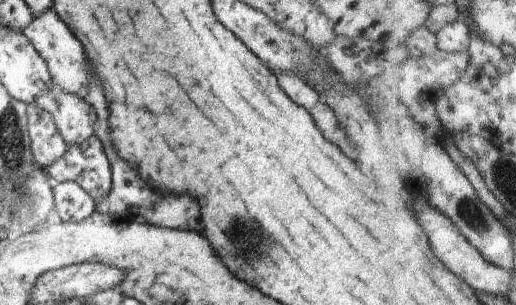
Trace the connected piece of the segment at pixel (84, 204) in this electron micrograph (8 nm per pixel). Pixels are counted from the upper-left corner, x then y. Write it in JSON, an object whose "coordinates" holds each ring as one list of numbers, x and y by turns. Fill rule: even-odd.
{"coordinates":[[69,180,58,182,52,190,55,195,61,195,63,203,67,203,67,209,71,213,70,221,85,221,95,212,95,201,77,182]]}

